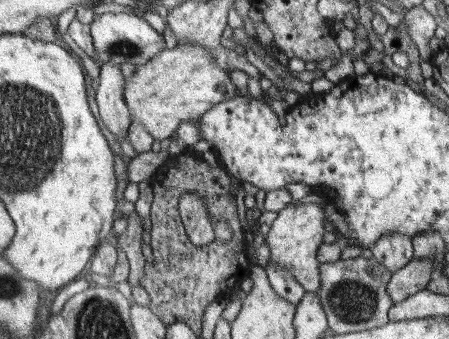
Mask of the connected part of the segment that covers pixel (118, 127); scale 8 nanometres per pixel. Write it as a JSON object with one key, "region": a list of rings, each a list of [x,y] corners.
{"region":[[[102,64],[96,92],[96,104],[100,120],[110,134],[123,140],[132,125],[130,110],[125,106],[122,94],[124,74],[121,64]]]}

